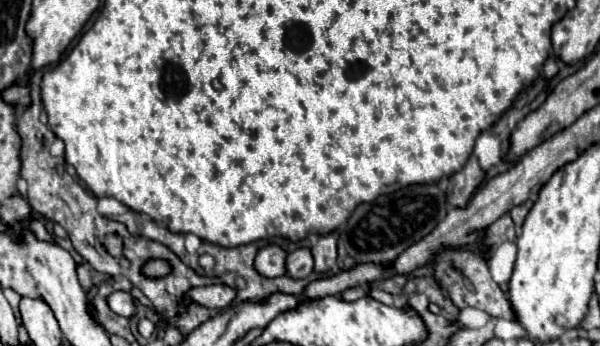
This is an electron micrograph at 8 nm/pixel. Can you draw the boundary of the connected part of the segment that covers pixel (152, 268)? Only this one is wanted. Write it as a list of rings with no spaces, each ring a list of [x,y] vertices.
[[[152,258],[152,260],[144,262],[144,266],[140,268],[140,272],[142,272],[142,276],[156,280],[156,278],[166,278],[166,276],[172,272],[172,266],[170,266],[168,260]]]

